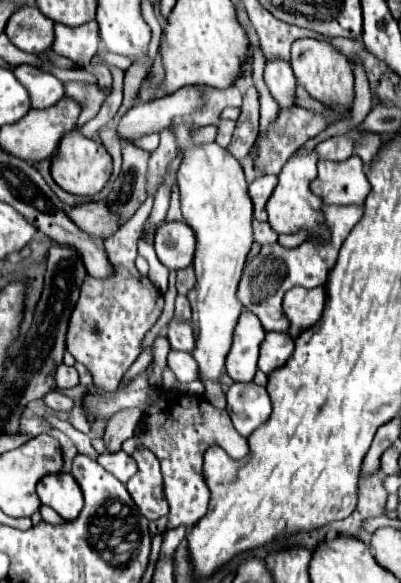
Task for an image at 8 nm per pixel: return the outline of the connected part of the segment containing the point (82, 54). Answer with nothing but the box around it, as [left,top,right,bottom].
[52,21,100,67]

